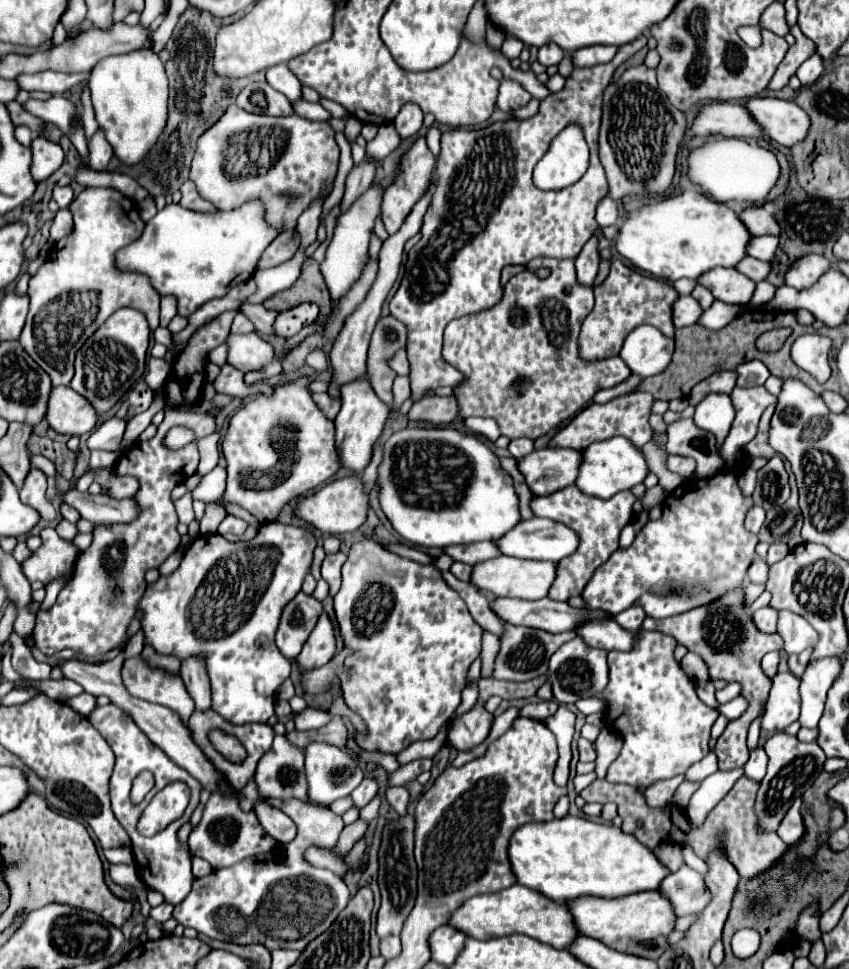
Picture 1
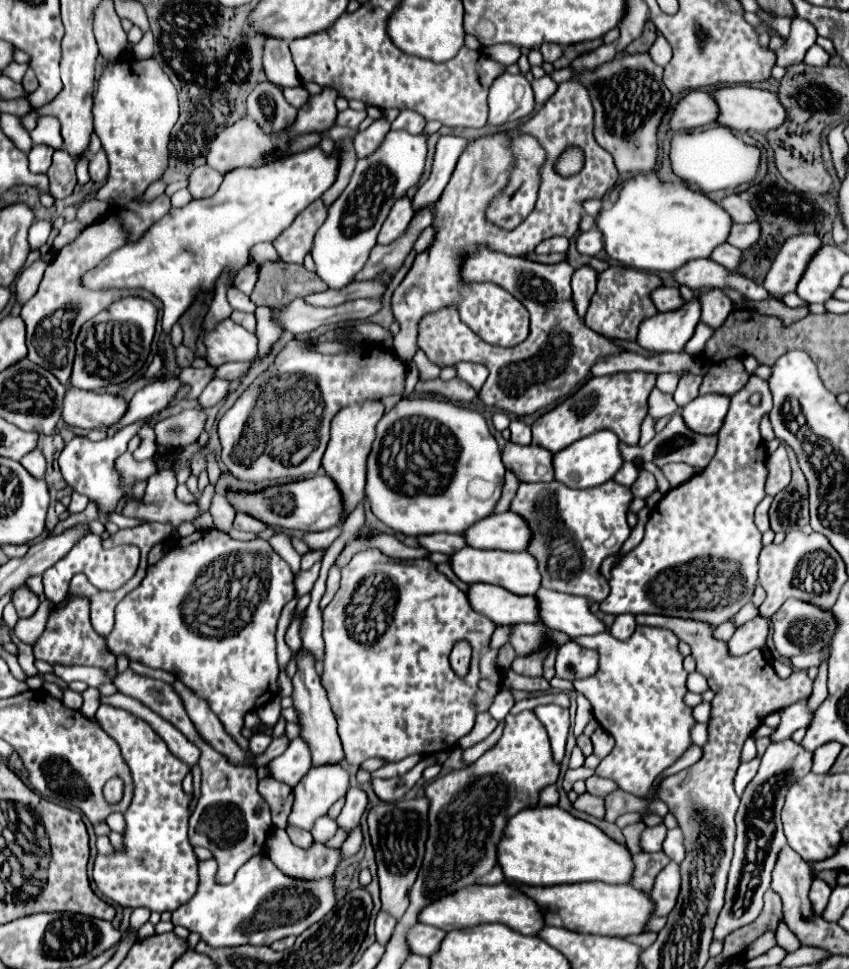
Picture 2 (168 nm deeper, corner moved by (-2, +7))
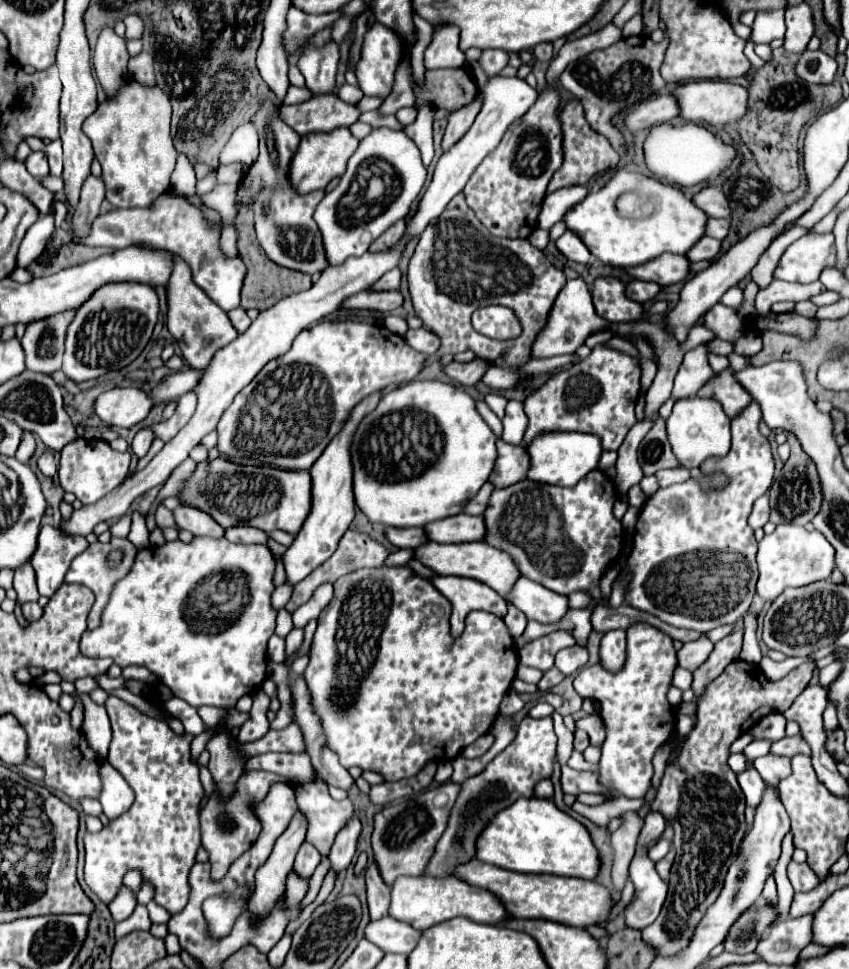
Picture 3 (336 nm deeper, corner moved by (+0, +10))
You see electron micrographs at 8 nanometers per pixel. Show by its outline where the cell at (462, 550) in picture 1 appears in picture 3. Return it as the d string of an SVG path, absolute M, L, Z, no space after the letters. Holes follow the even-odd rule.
M388 527L384 531L386 539L394 545L394 547L400 547L400 549L414 549L422 543L426 543L426 535L422 529L396 529L396 527Z

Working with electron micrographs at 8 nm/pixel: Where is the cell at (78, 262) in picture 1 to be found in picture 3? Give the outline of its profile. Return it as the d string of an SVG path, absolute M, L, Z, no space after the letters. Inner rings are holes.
M64 311L44 321L30 323L22 337L22 349L26 355L26 369L36 373L54 373L62 365L64 337L74 311Z

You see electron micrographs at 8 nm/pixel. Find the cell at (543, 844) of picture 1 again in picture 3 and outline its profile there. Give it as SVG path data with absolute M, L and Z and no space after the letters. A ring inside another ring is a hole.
M520 797L510 807L498 811L478 835L476 859L518 873L550 873L564 877L594 879L598 875L598 851L576 819L560 811L552 799Z

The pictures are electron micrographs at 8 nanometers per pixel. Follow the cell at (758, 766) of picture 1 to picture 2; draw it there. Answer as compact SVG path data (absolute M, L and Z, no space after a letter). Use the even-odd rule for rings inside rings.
M752 758L750 762L740 764L738 774L736 774L736 780L734 780L734 786L736 786L736 794L738 794L738 796L742 796L746 784L750 784L750 780L756 776L758 766L760 766L760 758Z

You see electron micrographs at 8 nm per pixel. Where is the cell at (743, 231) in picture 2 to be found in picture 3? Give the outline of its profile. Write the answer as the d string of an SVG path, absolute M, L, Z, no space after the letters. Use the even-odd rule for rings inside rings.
M708 217L706 219L706 235L708 237L714 237L714 239L724 239L728 235L728 219L714 219L714 217Z

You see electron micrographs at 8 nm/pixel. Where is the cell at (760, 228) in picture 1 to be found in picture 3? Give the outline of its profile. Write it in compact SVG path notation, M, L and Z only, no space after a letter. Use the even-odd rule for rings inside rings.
M702 187L698 193L692 195L694 205L698 205L698 209L706 211L708 217L730 217L730 207L728 201L724 197L724 193L716 187Z

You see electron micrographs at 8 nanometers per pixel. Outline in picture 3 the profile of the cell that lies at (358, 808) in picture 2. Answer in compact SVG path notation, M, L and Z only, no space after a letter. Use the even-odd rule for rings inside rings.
M352 817L348 821L348 825L338 833L338 837L336 837L334 845L332 845L332 851L328 855L332 871L340 873L340 871L344 871L350 865L350 861L352 861L352 857L356 853L356 843L358 843L360 829L362 827L360 827L358 817Z

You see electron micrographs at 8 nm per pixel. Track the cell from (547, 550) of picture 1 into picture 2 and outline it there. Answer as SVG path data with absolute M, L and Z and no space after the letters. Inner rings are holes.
M516 512L492 514L470 526L464 536L472 548L508 552L524 552L532 540L528 522L516 516Z

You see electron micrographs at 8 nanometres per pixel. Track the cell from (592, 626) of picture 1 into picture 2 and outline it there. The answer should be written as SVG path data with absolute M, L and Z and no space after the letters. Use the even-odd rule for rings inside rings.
M540 588L536 596L540 602L540 620L550 630L566 632L570 638L608 632L606 624L592 614L586 598L552 592L546 588Z

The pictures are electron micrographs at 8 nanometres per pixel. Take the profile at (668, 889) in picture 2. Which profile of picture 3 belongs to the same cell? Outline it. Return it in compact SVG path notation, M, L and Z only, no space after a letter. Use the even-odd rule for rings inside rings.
M640 849L630 863L630 879L634 883L634 899L626 907L624 923L630 929L644 929L658 917L668 885L660 879L654 863Z

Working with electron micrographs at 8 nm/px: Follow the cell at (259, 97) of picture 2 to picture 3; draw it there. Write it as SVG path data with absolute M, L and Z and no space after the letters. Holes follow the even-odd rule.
M266 101L264 107L254 115L252 123L258 127L260 133L260 155L250 165L246 173L246 185L252 193L252 211L254 211L254 229L260 247L268 257L294 271L302 271L308 275L322 273L326 265L326 251L322 249L322 235L318 233L318 225L312 219L316 205L326 195L324 189L310 191L300 195L288 181L290 161L298 149L300 135L292 131L284 121L276 115L278 105Z

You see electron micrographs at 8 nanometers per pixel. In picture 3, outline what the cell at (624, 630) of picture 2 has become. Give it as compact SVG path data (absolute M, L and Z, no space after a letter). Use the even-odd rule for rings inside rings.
M622 629L608 631L600 641L600 665L610 671L618 673L626 661L626 633Z

